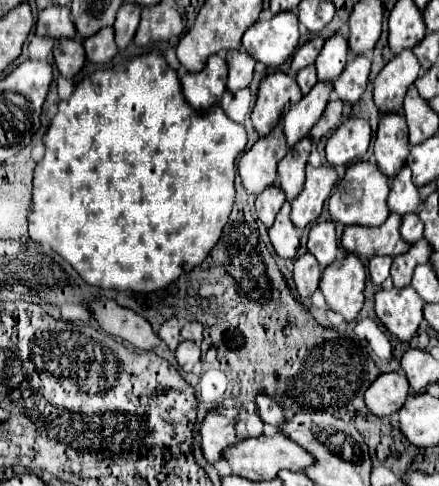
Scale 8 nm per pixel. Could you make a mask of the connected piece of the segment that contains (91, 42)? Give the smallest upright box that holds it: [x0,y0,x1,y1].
[83,27,117,63]

